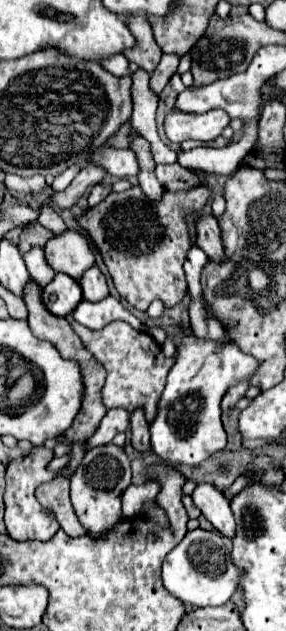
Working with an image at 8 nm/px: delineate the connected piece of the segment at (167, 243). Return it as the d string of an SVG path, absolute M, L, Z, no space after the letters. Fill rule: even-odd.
M133 186L127 192L111 192L79 218L79 224L99 246L115 288L131 306L147 310L153 300L161 300L169 308L183 300L187 290L183 260L191 248L183 214L201 212L209 196L207 188L197 186L189 192L165 192L161 204L149 204L141 188Z

